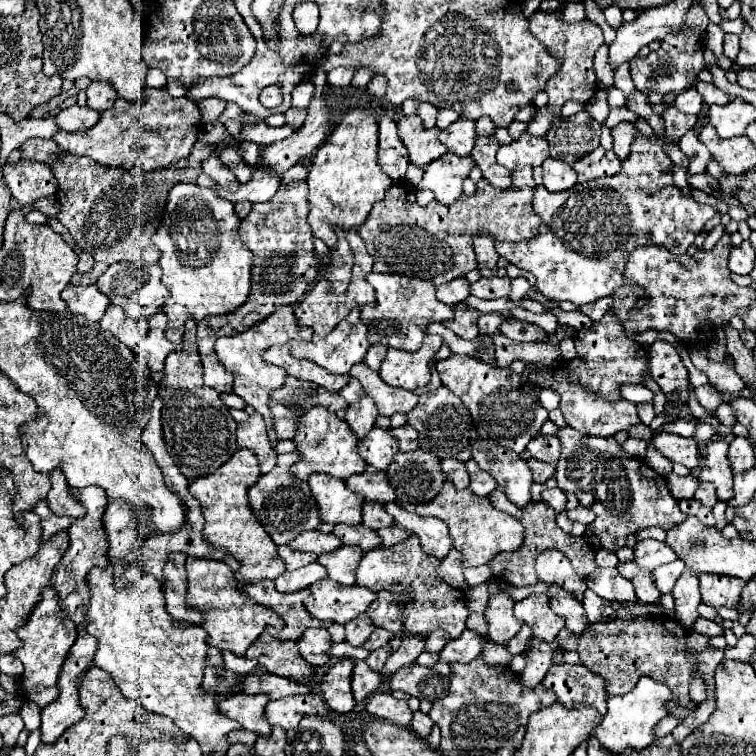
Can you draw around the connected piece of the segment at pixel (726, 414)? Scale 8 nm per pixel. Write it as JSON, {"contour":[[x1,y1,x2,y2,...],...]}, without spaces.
{"contour":[[721,404,721,406,715,410,715,416,717,416,719,422,725,424,725,426,733,426,733,424,737,422,735,416,733,416,733,410,727,408,727,404]]}

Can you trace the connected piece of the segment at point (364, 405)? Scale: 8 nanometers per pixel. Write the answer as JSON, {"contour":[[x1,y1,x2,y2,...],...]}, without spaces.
{"contour":[[363,396,359,402,347,406,345,422,359,438,365,436,365,432,369,432,369,428,373,428,375,418,377,418,377,408,375,408,373,400,369,400,369,396]]}

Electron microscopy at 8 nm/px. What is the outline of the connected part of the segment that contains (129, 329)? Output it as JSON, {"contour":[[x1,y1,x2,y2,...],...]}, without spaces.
{"contour":[[109,306,103,314,103,318,99,320,99,324,103,330,109,330,117,340,121,340,131,350,139,344,141,336,145,336,145,332,149,332,147,320,141,320,141,330,139,330,137,328,139,322,129,320,125,316,125,312,121,312,121,308,117,308,117,306]]}

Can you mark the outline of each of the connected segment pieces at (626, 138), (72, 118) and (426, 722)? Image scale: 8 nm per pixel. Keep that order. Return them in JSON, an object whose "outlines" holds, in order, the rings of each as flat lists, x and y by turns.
{"outlines":[[[619,122,619,124,611,130,611,136,613,136,613,140,615,140,613,152,615,152,621,160,625,160,625,158,629,156,629,148,631,148,635,136,637,136,635,124,631,124,631,122]],[[71,106,65,108,57,114,57,124,61,130,65,132,81,132,81,130,89,130,97,124,99,120,99,112,91,110,91,108,81,108,81,106]],[[415,712,413,714,413,720,411,720,411,728,421,736,421,738,427,738,431,734,431,728,433,728,433,720,423,714,423,712]]]}

